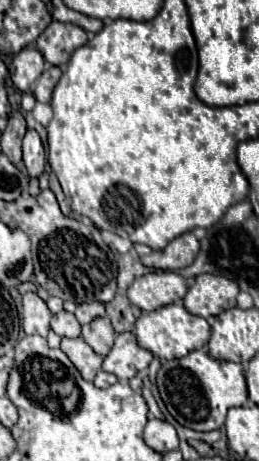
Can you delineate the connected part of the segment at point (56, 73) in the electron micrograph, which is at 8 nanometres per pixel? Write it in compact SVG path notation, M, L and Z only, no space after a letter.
M55 65L47 67L47 69L43 71L43 75L37 79L35 87L33 87L33 95L35 95L35 99L41 101L41 103L49 103L49 101L51 101L53 87L57 85L59 77L61 77L61 69L59 69L59 67L55 67Z

